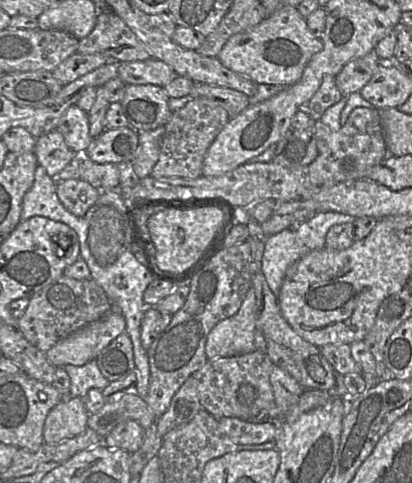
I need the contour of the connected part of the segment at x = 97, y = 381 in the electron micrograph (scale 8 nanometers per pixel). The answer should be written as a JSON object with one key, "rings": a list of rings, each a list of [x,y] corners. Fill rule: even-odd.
{"rings":[[[96,360],[83,366],[65,365],[62,368],[70,377],[70,398],[85,398],[91,389],[103,390],[110,383],[100,372]]]}

